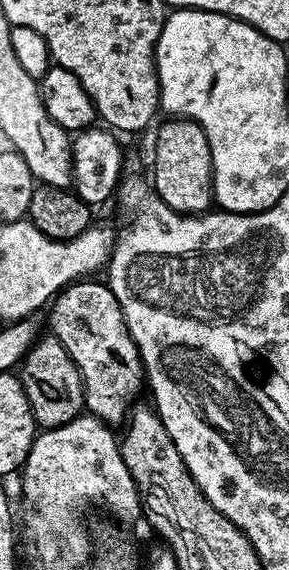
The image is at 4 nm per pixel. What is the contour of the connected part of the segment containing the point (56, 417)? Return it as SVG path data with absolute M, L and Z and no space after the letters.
M42 336L35 341L29 352L22 357L20 377L24 392L28 396L32 416L42 430L68 424L86 410L86 393L82 377L72 356L68 356L64 344L60 344L58 338Z

